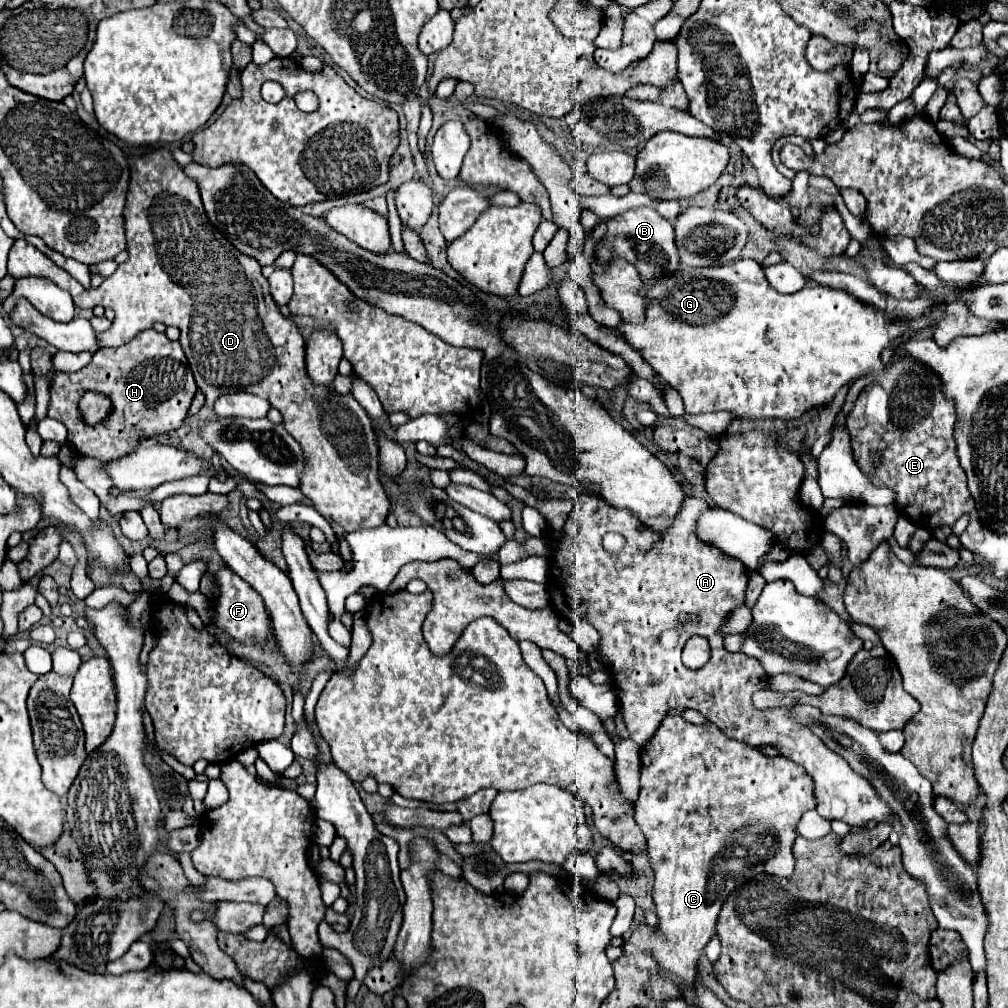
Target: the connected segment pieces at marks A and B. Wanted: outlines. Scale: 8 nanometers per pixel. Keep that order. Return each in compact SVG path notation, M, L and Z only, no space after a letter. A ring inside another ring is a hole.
M582 491L555 541L547 529L547 591L551 605L569 620L575 609L581 619L601 633L597 651L607 659L607 673L613 681L629 739L643 745L669 711L691 707L705 715L707 721L719 725L725 735L757 747L773 745L783 757L801 765L813 777L817 813L823 819L839 819L849 825L889 821L901 833L901 825L897 825L889 807L877 799L869 781L853 773L849 763L831 751L807 725L793 721L787 705L767 709L763 713L765 721L759 721L761 711L753 705L753 693L767 689L769 677L761 661L745 653L725 651L725 635L721 633L729 613L745 605L749 571L739 559L697 537L697 519L707 509L711 509L707 501L689 497L669 533L649 533L637 519L627 517L625 509L613 509L605 499ZM609 531L627 537L627 547L619 557L611 557L601 545L603 535ZM671 627L681 629L677 647L663 649L659 643L661 631ZM693 635L707 637L711 645L711 659L701 669L687 669L681 661L681 647Z
M649 207L637 209L637 211L625 211L625 213L609 219L603 241L607 241L607 245L615 253L621 253L621 257L629 259L635 265L635 269L639 271L639 275L645 277L647 281L655 281L659 277L671 275L681 267L673 225Z

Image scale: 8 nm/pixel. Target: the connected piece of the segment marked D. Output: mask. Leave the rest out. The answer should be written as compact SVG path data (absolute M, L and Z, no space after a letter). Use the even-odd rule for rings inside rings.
M155 149L131 159L131 179L123 219L129 257L109 279L101 283L99 289L83 291L75 277L57 267L47 255L29 245L25 239L17 239L9 251L9 273L15 279L25 275L47 277L61 289L69 291L75 305L81 309L95 305L111 307L115 311L115 319L109 331L97 333L99 347L121 347L137 333L151 329L153 323L177 327L181 331L179 341L195 375L197 387L205 393L207 407L213 407L217 397L235 391L249 391L267 399L271 407L281 411L283 427L303 449L305 471L301 473L299 489L307 499L313 501L315 509L325 519L331 517L347 533L383 525L391 511L391 501L383 489L383 483L379 481L379 445L371 417L355 401L353 395L339 395L335 387L315 385L311 381L305 369L305 341L301 337L301 331L275 305L269 293L269 283L261 273L261 265L253 257L237 251L207 221L195 181L183 173L183 169L167 149ZM189 341L193 341L193 345L201 349L201 361L193 357Z

